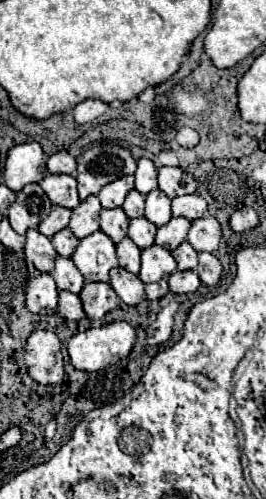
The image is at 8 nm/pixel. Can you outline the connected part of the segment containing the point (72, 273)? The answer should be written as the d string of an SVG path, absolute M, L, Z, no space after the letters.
M63 256L55 258L53 278L55 278L59 290L71 290L75 294L79 294L79 290L85 284L83 274L77 270L77 266L73 264L73 260L71 258L63 258Z

